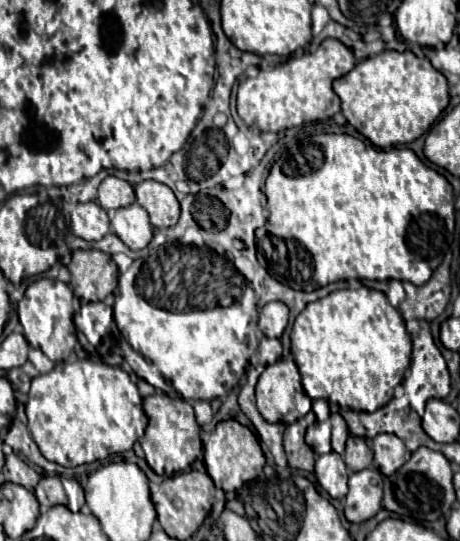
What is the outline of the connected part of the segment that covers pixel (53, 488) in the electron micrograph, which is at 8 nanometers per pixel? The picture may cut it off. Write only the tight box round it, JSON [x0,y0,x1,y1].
[34,475,69,516]

